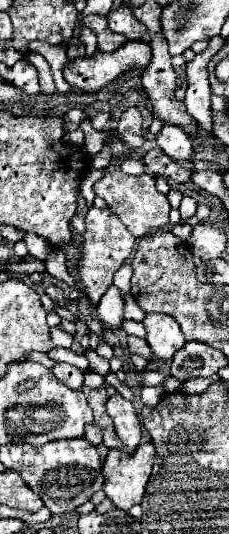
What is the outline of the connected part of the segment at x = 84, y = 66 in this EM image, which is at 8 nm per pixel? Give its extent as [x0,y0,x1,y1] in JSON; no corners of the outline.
[64,40,152,92]

